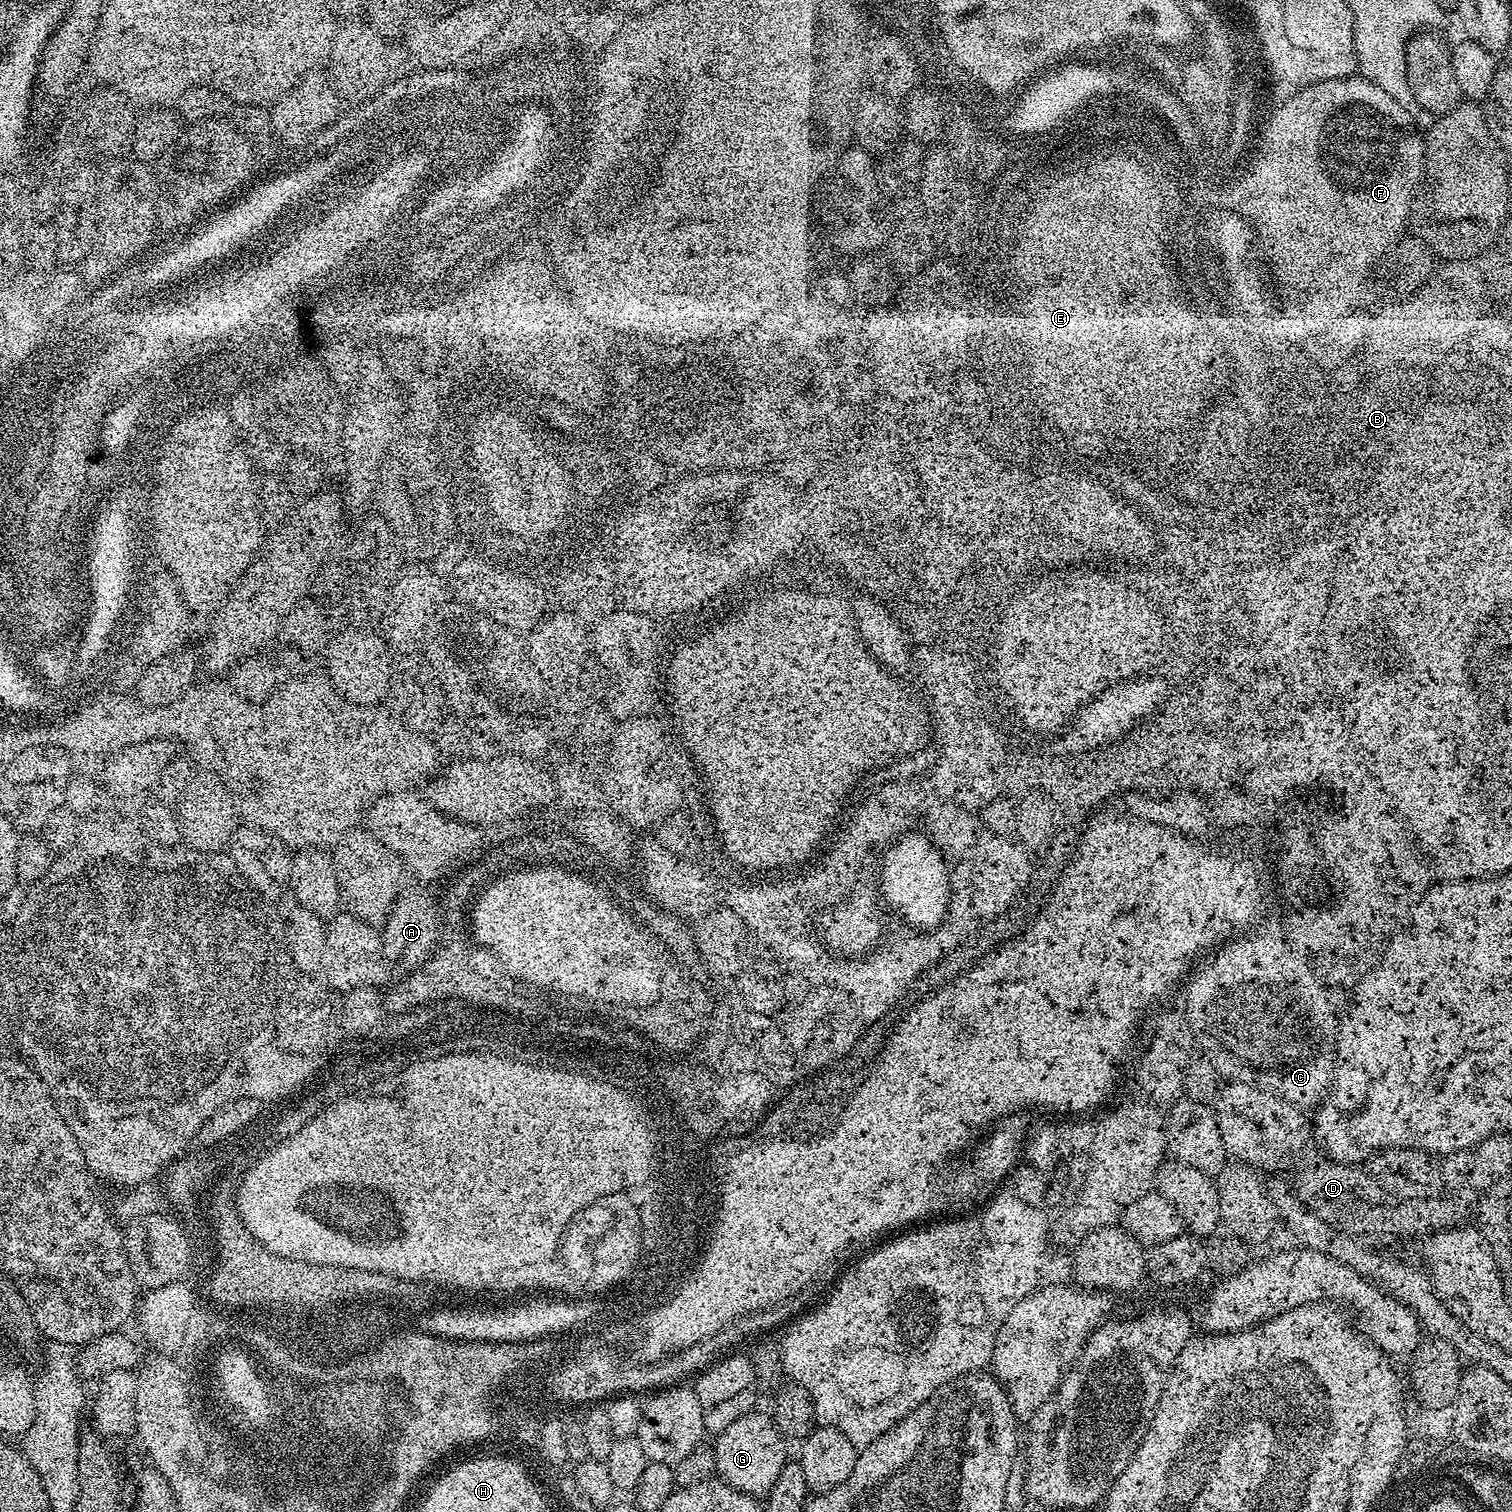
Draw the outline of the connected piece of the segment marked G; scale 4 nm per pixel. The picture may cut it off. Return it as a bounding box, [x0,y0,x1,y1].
[715,1410,790,1498]

